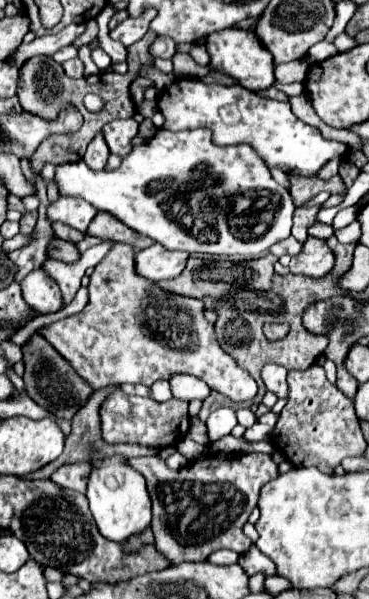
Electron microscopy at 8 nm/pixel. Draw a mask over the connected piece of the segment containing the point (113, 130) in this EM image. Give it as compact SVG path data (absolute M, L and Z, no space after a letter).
M111 120L109 124L105 124L101 134L103 134L111 154L117 154L121 158L125 154L129 154L131 140L135 138L137 128L139 128L139 124L135 120Z

